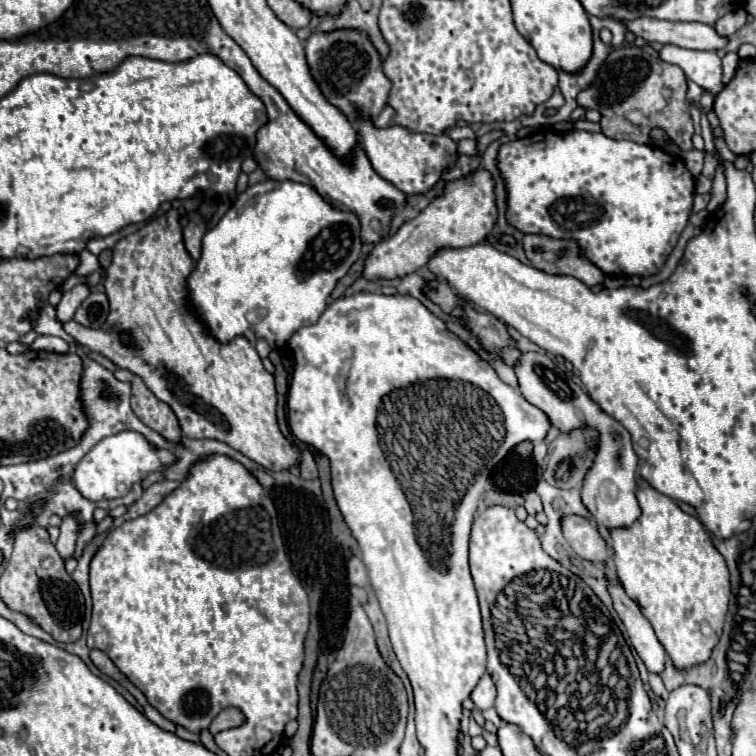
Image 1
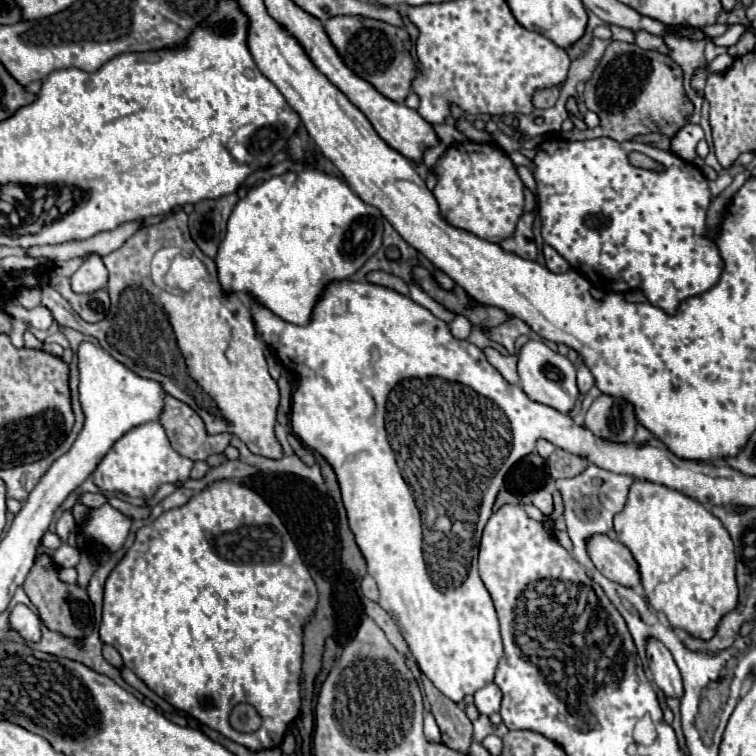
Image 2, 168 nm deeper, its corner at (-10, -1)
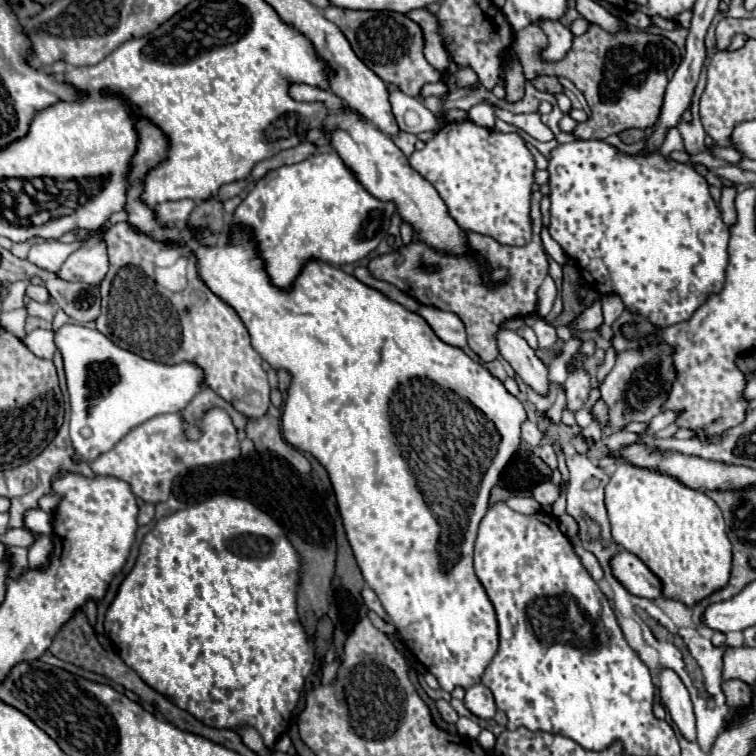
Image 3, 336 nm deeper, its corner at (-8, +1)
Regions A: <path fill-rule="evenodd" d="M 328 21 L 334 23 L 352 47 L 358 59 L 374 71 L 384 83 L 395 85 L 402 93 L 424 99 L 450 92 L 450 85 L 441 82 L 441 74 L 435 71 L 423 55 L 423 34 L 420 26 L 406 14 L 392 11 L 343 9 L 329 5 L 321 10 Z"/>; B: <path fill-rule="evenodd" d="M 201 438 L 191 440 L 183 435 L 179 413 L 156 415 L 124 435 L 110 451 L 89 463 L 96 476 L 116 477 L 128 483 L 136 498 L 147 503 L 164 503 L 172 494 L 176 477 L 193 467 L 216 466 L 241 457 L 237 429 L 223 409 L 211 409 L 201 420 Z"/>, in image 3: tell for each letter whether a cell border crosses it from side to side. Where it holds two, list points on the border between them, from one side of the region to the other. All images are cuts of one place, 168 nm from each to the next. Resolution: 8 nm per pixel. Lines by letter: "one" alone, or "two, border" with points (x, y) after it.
A: two, border (440, 82), (426, 82), (419, 89), (418, 95), (420, 97)
B: one

